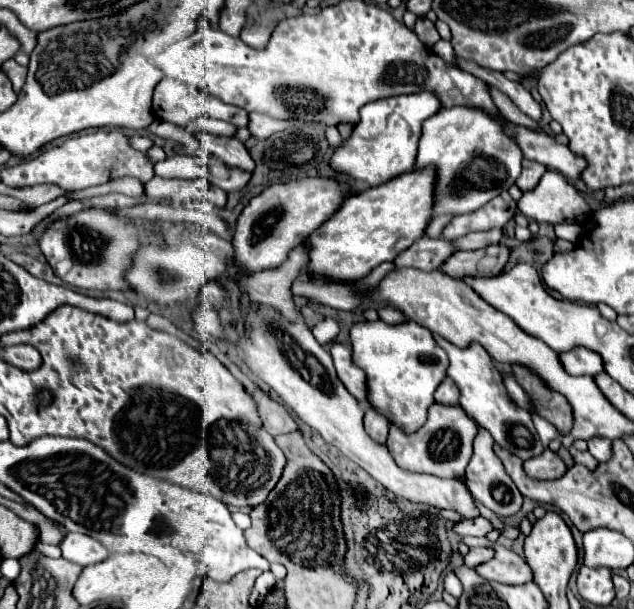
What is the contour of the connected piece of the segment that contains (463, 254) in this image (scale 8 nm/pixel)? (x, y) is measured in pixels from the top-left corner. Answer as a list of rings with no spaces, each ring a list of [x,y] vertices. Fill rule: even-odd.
[[[499,243],[477,251],[459,251],[443,263],[441,271],[455,279],[461,279],[461,275],[471,275],[471,277],[499,275],[507,265],[509,255],[511,255],[511,249]]]

